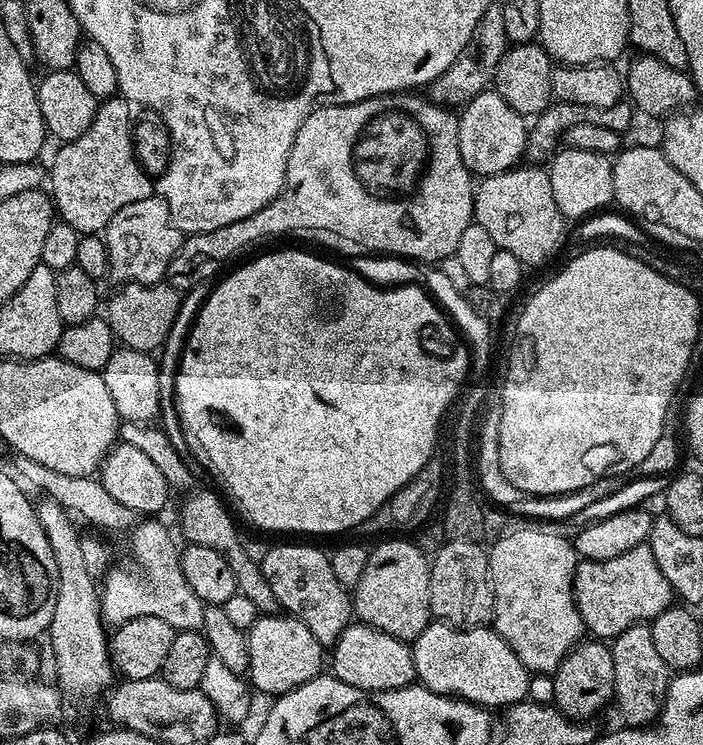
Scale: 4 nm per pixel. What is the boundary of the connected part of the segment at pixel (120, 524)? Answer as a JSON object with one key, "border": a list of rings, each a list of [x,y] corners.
{"border":[[[19,454],[9,455],[9,460],[2,464],[2,471],[6,478],[10,478],[29,498],[44,497],[54,502],[58,502],[67,512],[80,516],[84,520],[89,520],[96,528],[105,528],[108,532],[123,532],[135,528],[138,523],[138,513],[130,510],[127,506],[122,506],[102,486],[102,482],[95,475],[75,476],[74,474],[58,474],[58,470],[50,470],[50,466],[42,466],[42,462],[34,462],[34,458],[26,458]]]}

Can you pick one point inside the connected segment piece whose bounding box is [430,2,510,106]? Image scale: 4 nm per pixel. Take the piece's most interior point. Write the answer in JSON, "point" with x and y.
{"point":[474,70]}

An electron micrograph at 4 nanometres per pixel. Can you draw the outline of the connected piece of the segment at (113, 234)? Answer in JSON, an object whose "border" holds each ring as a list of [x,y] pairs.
{"border":[[[158,195],[142,198],[142,202],[130,202],[130,206],[122,206],[114,218],[104,227],[102,233],[104,248],[108,251],[108,272],[114,279],[125,284],[158,284],[167,277],[168,267],[182,243],[182,233],[176,229],[170,218],[170,210],[166,202]]]}

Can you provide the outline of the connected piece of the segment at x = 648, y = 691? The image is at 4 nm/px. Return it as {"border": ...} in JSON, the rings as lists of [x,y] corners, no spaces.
{"border":[[[635,624],[630,626],[630,630],[622,630],[615,640],[611,641],[612,657],[614,658],[614,708],[620,711],[620,716],[625,725],[630,728],[647,726],[656,719],[660,708],[664,705],[666,690],[670,679],[670,669],[666,662],[662,662],[662,657],[658,655],[658,649],[654,647],[652,629],[648,624]]]}

